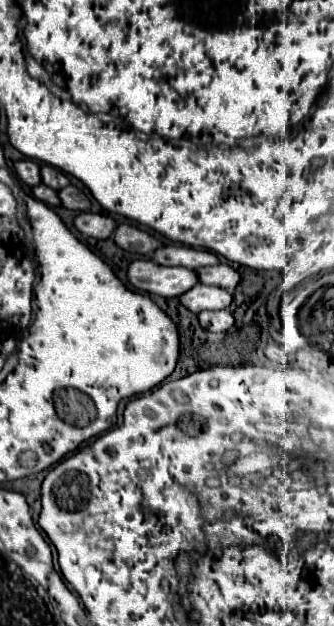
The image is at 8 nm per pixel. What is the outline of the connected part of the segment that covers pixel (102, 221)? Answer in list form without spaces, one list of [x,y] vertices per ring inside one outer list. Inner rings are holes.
[[[81,213],[81,215],[75,217],[75,227],[87,237],[109,239],[113,235],[113,229],[117,227],[117,223],[115,223],[113,217],[107,217],[107,215]]]

